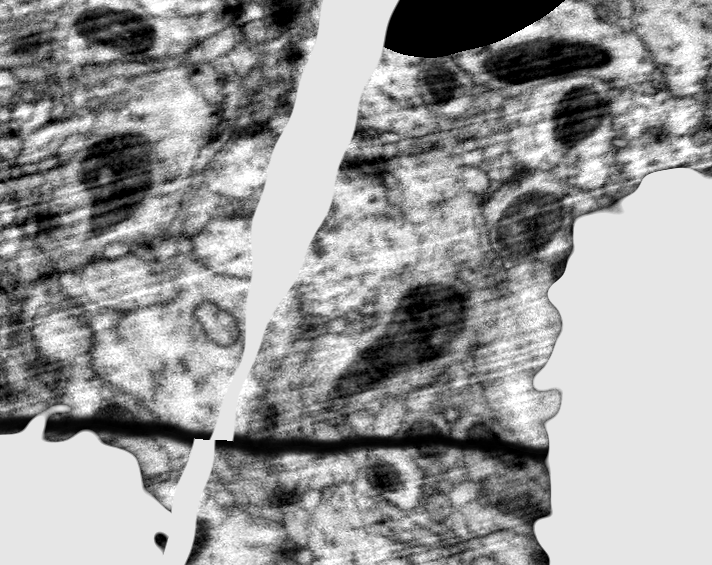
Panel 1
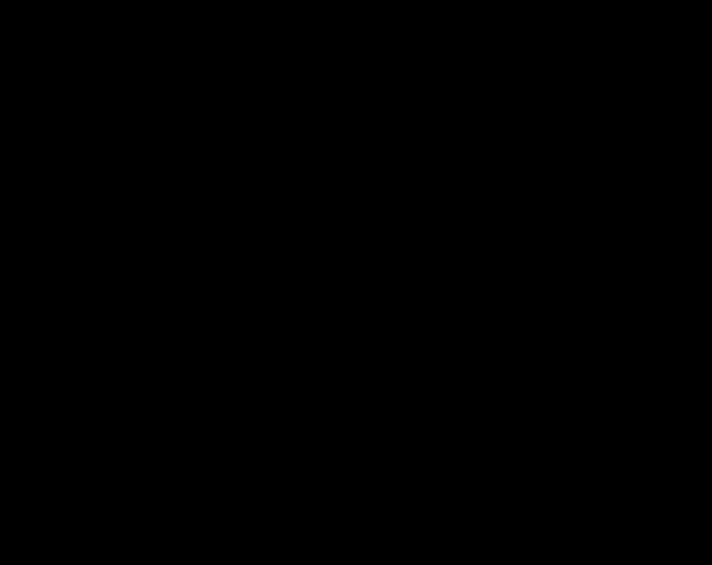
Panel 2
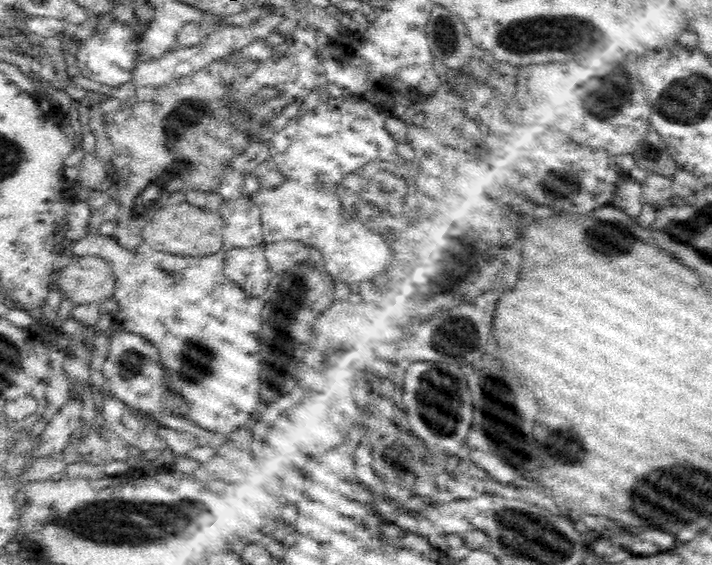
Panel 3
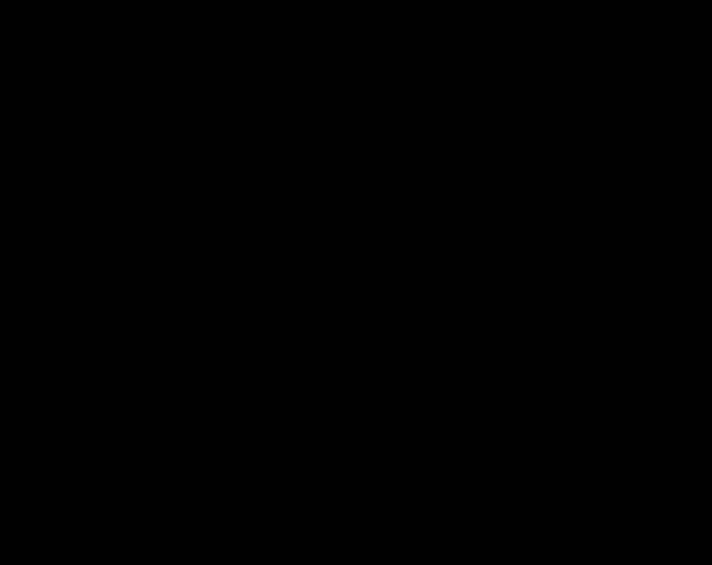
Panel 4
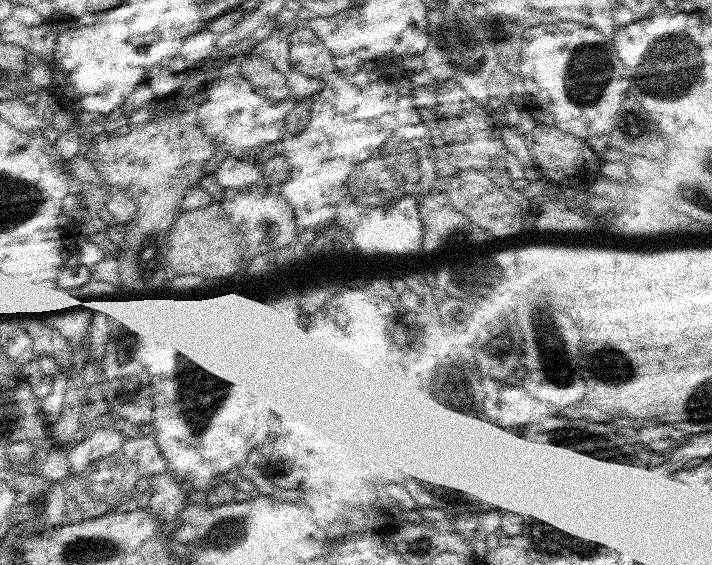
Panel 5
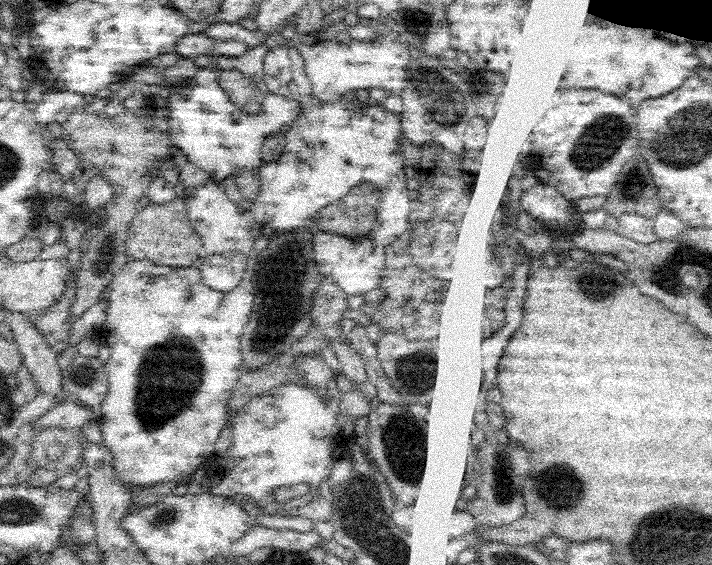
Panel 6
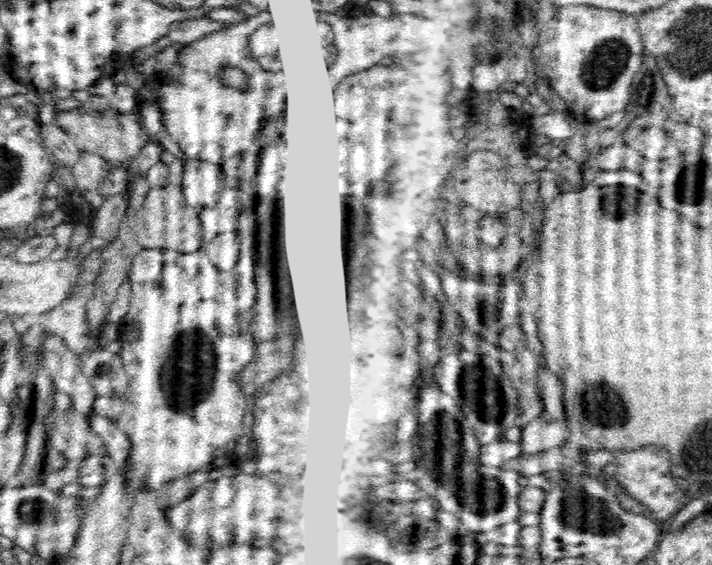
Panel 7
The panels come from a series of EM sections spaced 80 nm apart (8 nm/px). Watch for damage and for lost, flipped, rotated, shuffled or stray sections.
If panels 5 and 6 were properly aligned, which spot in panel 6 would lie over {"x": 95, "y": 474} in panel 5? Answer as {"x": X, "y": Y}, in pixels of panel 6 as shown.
{"x": 44, "y": 446}

